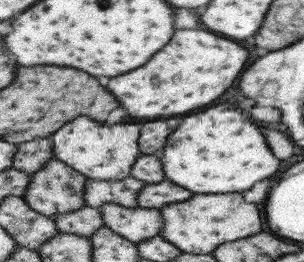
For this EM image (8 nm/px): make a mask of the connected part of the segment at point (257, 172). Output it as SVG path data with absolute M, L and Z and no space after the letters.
M209 107L201 113L185 117L173 133L167 135L161 155L161 167L165 179L171 183L185 187L191 193L241 193L247 191L253 183L271 177L279 169L279 161L269 153L263 145L263 137L255 125L251 125L239 111L231 111L225 107Z

